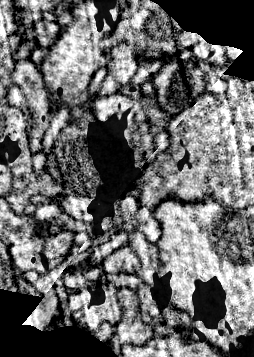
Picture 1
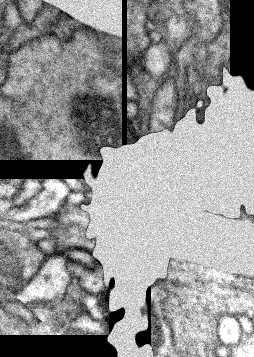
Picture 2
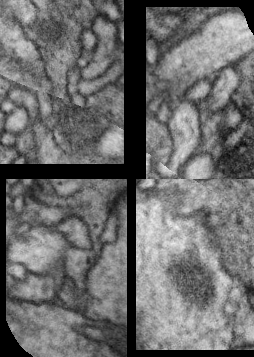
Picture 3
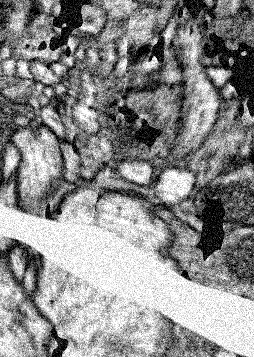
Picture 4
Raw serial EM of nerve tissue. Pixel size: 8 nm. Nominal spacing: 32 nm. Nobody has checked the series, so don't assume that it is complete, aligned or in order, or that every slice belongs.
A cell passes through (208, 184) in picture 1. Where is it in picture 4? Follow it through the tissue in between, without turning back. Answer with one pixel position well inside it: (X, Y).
(238, 266)

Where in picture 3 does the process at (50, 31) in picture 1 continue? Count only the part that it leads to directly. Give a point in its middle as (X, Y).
(162, 27)

